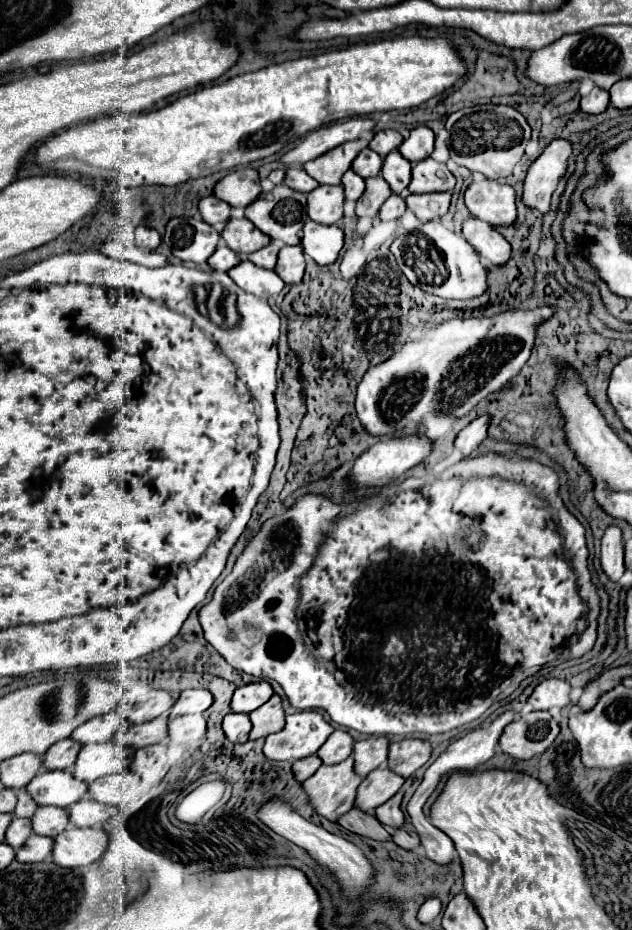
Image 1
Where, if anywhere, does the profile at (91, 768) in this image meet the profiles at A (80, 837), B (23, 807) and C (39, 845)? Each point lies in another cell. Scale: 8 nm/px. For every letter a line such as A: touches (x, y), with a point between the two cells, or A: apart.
A: apart
B: apart
C: apart

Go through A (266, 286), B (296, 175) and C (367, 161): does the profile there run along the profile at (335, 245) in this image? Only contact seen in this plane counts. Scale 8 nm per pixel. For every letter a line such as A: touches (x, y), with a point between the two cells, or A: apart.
A: apart
B: apart
C: apart

